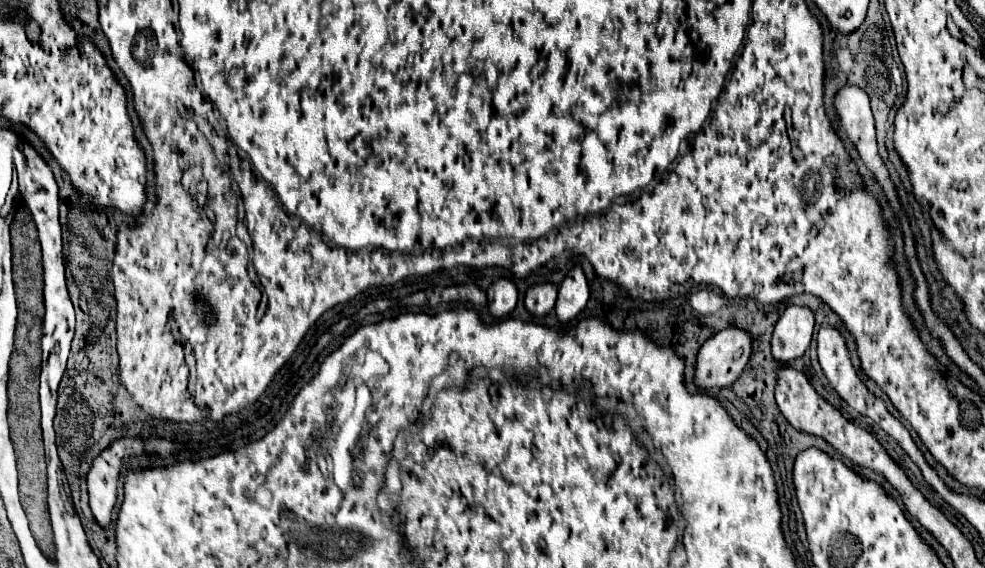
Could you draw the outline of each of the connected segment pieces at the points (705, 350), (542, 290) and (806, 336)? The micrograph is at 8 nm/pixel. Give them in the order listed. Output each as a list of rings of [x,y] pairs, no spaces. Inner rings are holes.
[[[728,327],[724,331],[718,331],[700,347],[700,351],[696,355],[696,371],[694,371],[696,387],[702,391],[730,387],[740,377],[740,373],[744,371],[748,357],[750,357],[750,351],[752,351],[750,349],[750,337],[746,331],[736,329],[736,327]]]
[[[536,285],[526,291],[526,309],[534,317],[546,317],[556,305],[556,287],[554,285]]]
[[[788,305],[772,335],[772,355],[780,365],[800,359],[812,341],[814,313],[808,307]]]

